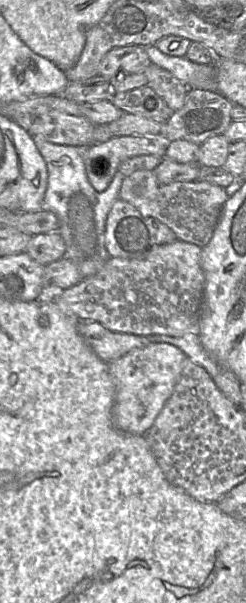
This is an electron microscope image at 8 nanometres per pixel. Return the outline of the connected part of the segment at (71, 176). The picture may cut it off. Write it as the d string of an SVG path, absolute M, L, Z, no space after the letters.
M38 135L32 136L48 171L48 184L44 196L44 209L53 212L60 221L58 232L64 240L64 258L73 261L83 278L97 273L111 257L105 246L107 216L117 199L125 178L118 171L103 192L96 191L88 180L84 154L88 147L66 146L48 142Z

